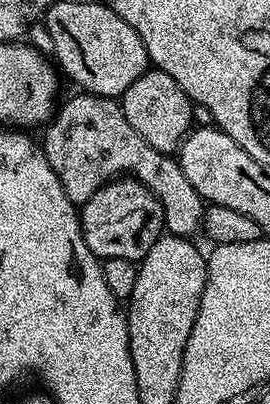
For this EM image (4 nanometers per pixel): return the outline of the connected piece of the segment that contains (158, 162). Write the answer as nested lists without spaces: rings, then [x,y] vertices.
[[[86,91],[77,95],[81,96],[71,97],[65,105],[62,103],[56,109],[44,129],[43,139],[47,162],[51,162],[51,170],[55,170],[70,202],[83,205],[91,198],[91,194],[95,194],[95,190],[110,180],[122,174],[131,174],[132,179],[141,181],[157,195],[165,211],[168,235],[196,237],[196,232],[202,231],[207,204],[195,186],[187,182],[187,174],[183,174],[180,163],[170,153],[157,152],[151,147],[137,133],[135,126],[127,122],[116,99],[95,96]]]

